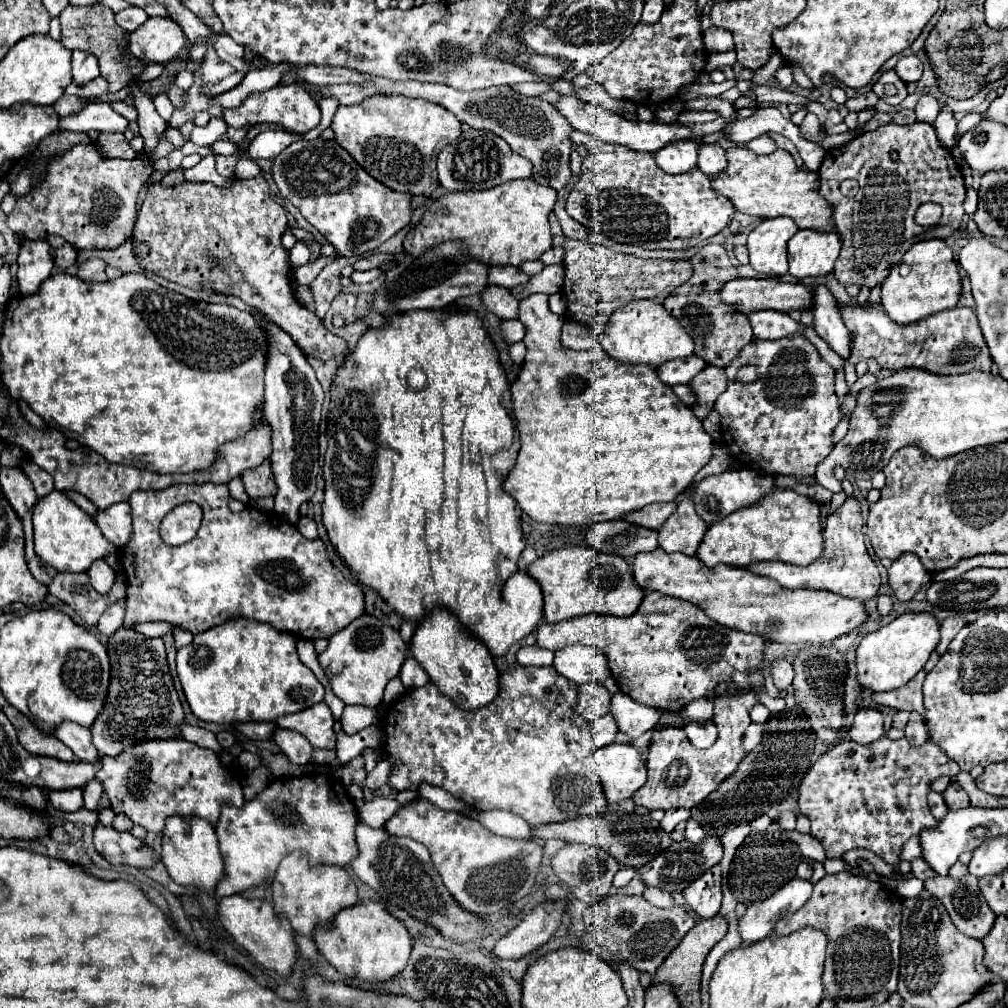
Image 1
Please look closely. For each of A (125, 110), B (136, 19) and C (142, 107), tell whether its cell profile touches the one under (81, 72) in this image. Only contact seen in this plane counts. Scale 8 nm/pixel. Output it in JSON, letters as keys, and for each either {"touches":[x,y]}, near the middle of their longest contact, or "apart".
{"A":"apart","B":"apart","C":"apart"}

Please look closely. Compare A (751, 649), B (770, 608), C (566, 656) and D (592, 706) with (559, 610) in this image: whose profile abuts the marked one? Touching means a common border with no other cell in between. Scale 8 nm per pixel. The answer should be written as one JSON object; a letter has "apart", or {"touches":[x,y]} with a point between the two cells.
{"A":{"touches":[597,613]},"B":{"touches":[634,578]},"C":"apart","D":"apart"}

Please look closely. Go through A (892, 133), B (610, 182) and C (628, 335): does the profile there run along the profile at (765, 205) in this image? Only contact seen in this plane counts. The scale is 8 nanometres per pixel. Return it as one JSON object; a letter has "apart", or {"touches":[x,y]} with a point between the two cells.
{"A":{"touches":[827,202]},"B":{"touches":[722,194]},"C":"apart"}

